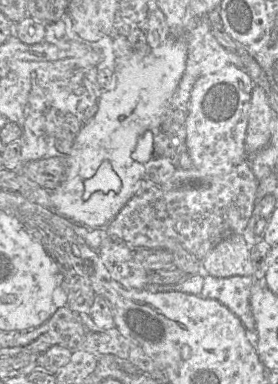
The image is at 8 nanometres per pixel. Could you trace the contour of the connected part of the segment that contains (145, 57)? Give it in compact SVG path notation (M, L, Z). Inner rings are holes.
M171 31L171 39L149 51L133 50L127 38L114 38L116 86L98 98L98 110L91 120L83 123L67 156L67 171L62 183L51 191L52 209L58 214L90 229L105 228L135 194L145 178L145 163L154 151L153 133L163 121L187 62L186 41Z

